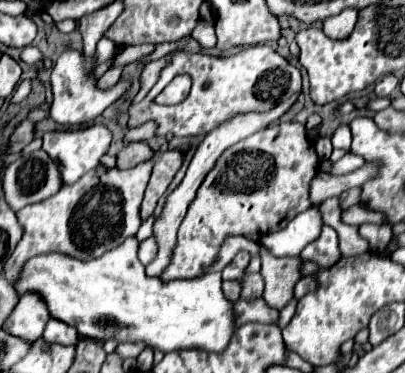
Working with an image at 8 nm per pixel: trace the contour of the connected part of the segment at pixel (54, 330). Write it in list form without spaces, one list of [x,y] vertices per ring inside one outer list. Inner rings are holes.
[[[50,320],[50,324],[46,324],[42,338],[46,342],[58,342],[58,344],[76,344],[78,342],[78,334],[74,332],[74,328],[70,328],[68,324],[62,324],[58,320]]]

